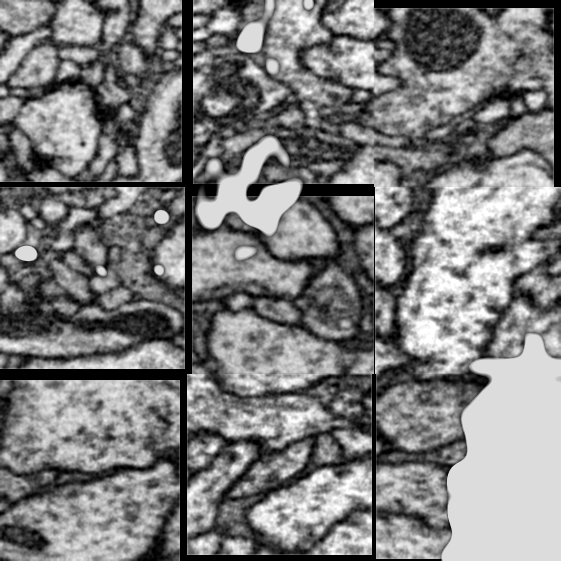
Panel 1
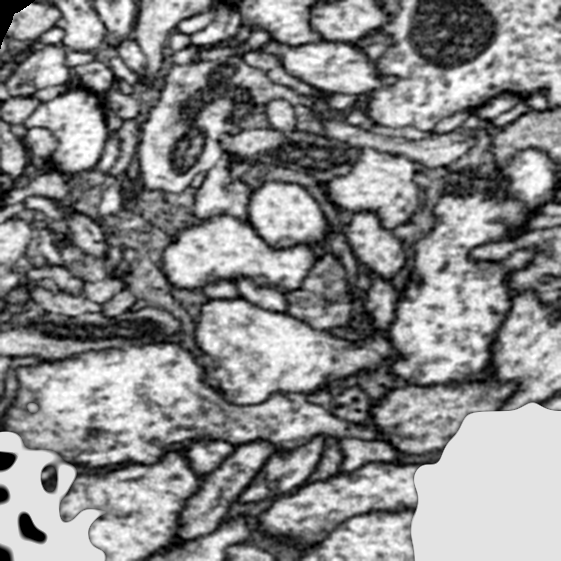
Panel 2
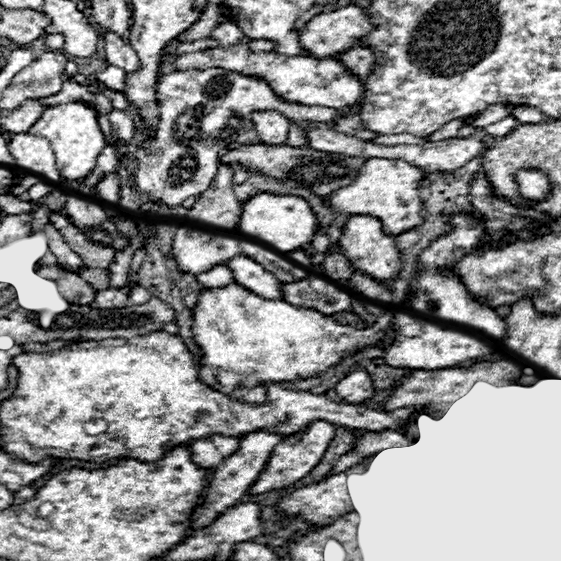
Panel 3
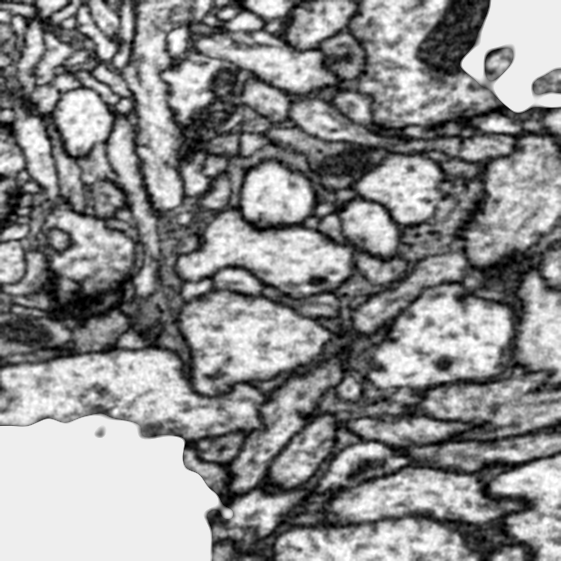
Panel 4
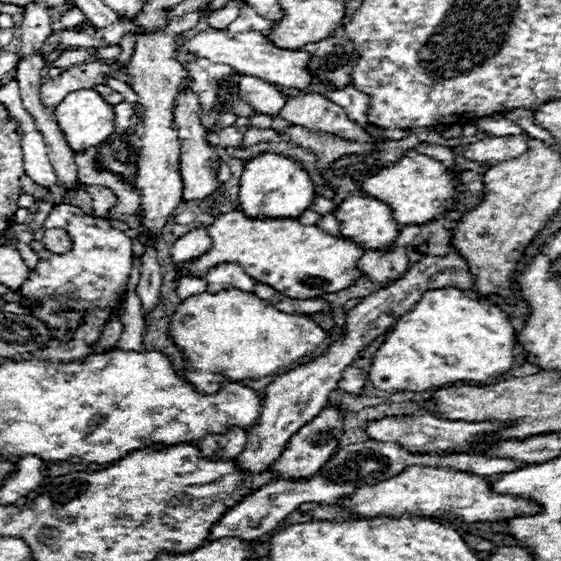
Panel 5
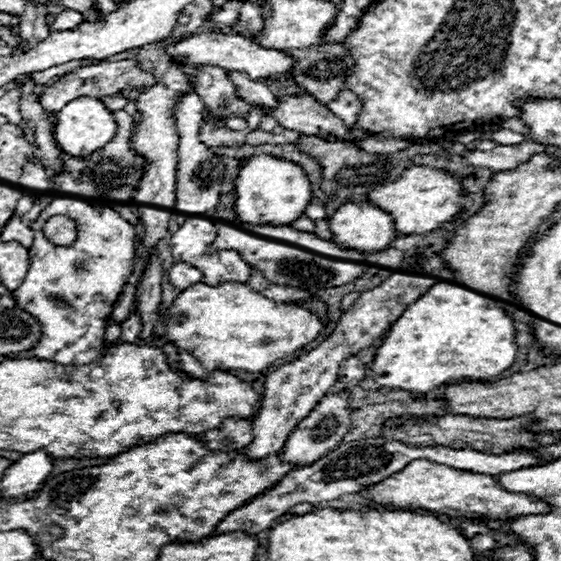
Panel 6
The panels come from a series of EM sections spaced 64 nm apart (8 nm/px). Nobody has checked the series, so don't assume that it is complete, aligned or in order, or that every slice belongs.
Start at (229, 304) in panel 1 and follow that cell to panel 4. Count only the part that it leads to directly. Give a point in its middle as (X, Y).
(192, 292)

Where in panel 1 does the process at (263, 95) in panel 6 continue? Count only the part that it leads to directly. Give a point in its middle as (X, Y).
(294, 119)

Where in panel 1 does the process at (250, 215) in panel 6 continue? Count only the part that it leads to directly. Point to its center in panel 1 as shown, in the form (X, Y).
(291, 228)

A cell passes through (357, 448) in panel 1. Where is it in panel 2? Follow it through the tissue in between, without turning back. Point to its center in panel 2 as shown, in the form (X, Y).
(357, 452)

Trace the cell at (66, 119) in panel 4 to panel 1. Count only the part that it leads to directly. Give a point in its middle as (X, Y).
(65, 125)

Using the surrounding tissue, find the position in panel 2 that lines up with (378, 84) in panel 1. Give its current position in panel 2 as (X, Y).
(386, 77)

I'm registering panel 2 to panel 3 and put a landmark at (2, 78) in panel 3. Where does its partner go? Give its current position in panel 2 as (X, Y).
(5, 69)

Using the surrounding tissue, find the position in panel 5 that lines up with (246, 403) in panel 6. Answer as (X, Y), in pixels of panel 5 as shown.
(245, 409)

